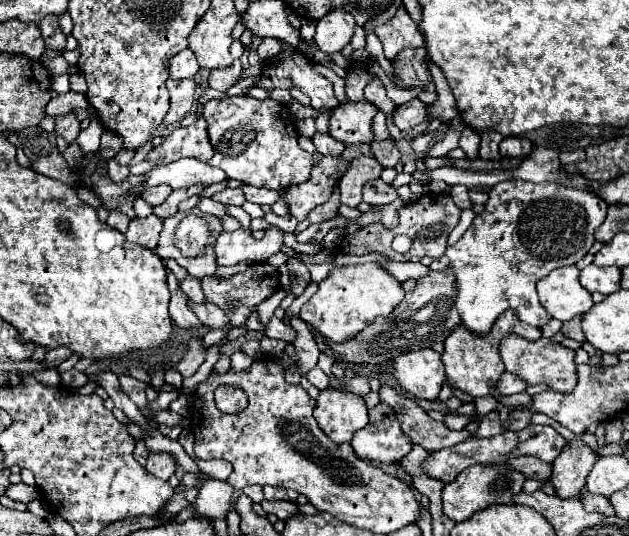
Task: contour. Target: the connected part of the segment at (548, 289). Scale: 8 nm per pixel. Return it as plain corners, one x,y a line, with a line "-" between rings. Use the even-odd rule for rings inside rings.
560,267
538,281
538,297
550,317
570,321
594,305
592,295
580,285
578,275
578,267

